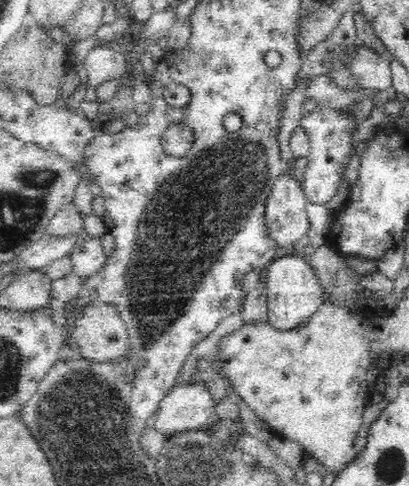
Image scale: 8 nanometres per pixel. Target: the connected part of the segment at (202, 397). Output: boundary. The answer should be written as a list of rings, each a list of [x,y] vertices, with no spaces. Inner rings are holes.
[[[201,383],[192,384],[187,389],[169,391],[156,413],[155,428],[165,437],[202,429],[214,419],[215,403]]]

